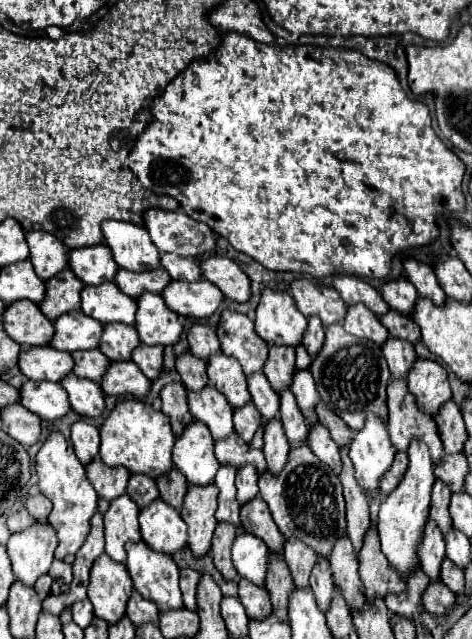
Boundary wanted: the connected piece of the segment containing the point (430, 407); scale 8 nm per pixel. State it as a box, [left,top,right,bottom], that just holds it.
[407,360,451,418]

